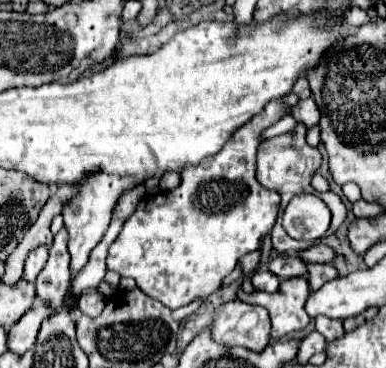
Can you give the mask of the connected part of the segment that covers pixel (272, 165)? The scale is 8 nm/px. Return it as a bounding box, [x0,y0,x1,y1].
[257,123,345,229]

